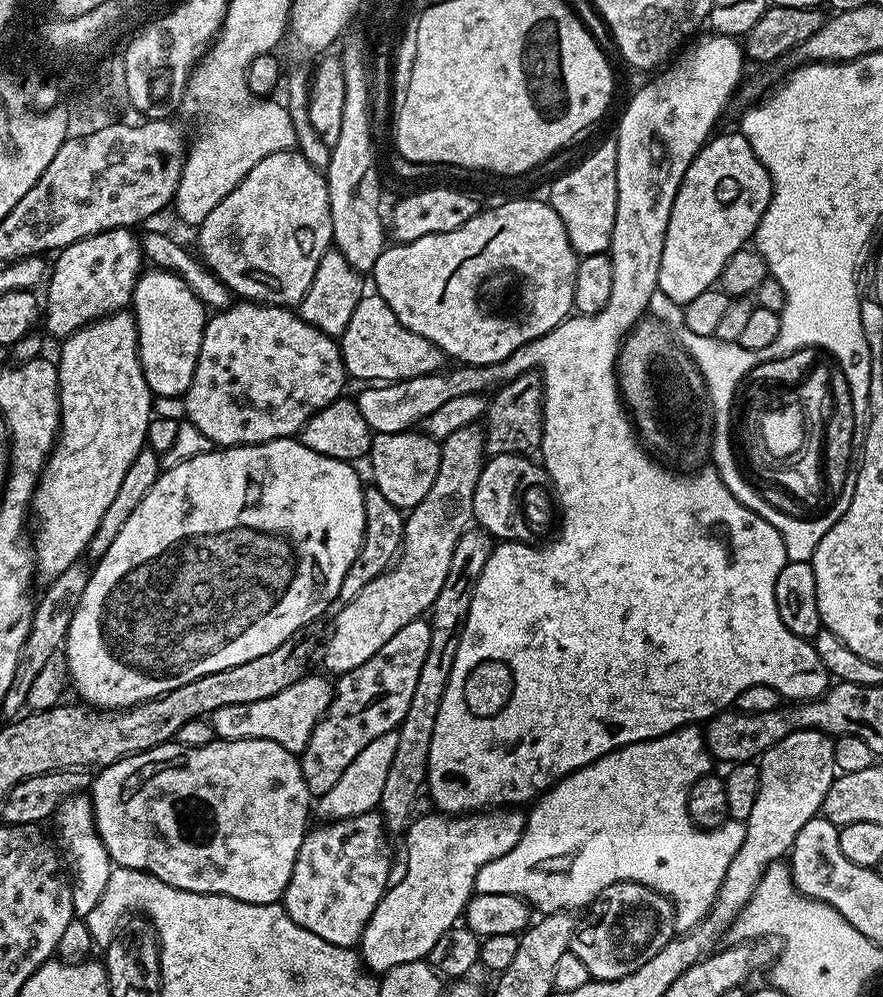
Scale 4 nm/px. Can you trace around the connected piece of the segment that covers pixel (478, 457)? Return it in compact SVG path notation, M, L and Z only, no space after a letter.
M479 423L462 426L462 430L454 430L454 434L450 434L441 443L438 478L434 478L430 494L426 494L426 498L407 513L404 541L400 544L399 556L391 568L374 578L374 582L366 582L366 586L362 586L358 598L346 602L339 609L341 612L337 614L336 621L332 624L332 633L324 644L325 673L343 674L362 666L362 662L374 658L374 654L378 654L378 650L382 650L382 646L386 646L386 642L390 642L390 638L394 638L394 634L398 634L402 626L421 619L431 609L434 598L438 598L442 586L446 583L454 546L458 546L458 538L462 538L464 531L473 523L474 486L478 486L478 478L485 463L484 429Z

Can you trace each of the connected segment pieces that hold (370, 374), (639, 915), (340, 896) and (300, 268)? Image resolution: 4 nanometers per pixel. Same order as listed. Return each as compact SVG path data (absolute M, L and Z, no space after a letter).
M366 294L360 299L353 317L350 318L350 326L346 326L346 330L343 336L339 337L338 343L344 359L345 373L351 379L353 376L356 380L364 380L360 382L412 379L418 375L439 373L444 368L443 364L446 363L446 357L438 346L434 346L429 340L422 338L422 334L414 334L414 330L406 330L406 326L402 326L402 322L398 322L394 310L390 310L390 306L386 306L384 299L375 294Z
M635 882L606 886L583 916L572 935L570 950L586 962L586 970L593 980L617 980L634 974L638 966L646 966L678 932L671 900L650 886Z
M379 811L364 812L345 820L330 820L313 827L305 836L294 862L294 874L286 886L282 903L286 914L334 946L355 949L370 914L388 891L392 856L388 853L389 833Z
M299 150L270 154L262 158L262 162L258 162L258 166L254 166L254 170L250 170L250 174L246 174L210 214L206 214L197 232L200 232L196 236L199 259L237 297L254 304L299 305L306 290L310 290L310 282L314 282L314 270L318 270L322 254L332 244L325 173L306 162Z

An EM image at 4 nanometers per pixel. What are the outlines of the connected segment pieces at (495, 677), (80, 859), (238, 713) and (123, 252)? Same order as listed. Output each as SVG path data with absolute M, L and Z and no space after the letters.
M701 35L679 59L656 74L661 76L656 76L649 84L642 85L633 94L632 101L625 106L624 113L620 116L620 129L614 133L618 210L614 214L614 230L608 247L614 266L610 299L606 301L606 306L602 306L602 310L598 310L598 314L569 315L568 319L537 341L537 360L542 361L539 371L544 377L544 433L538 452L539 455L544 455L544 468L556 483L556 496L560 499L558 507L564 517L564 528L555 539L543 546L532 542L497 543L490 554L490 562L486 562L486 567L482 569L482 578L478 578L474 602L470 602L470 614L458 642L458 654L454 654L454 670L450 670L450 682L446 682L446 694L442 694L442 702L438 706L434 738L430 738L426 792L427 795L432 795L432 800L440 807L437 809L441 813L471 814L491 809L493 806L527 805L556 781L564 779L571 772L577 772L579 768L590 766L590 762L622 746L670 734L684 724L711 720L719 712L731 709L738 694L742 694L742 690L747 690L750 686L774 686L774 690L778 690L781 698L788 702L817 700L830 687L828 671L826 666L822 666L822 658L818 658L815 643L798 638L798 634L790 634L790 630L782 626L782 618L778 618L778 602L774 602L774 582L778 582L778 570L782 570L782 566L789 561L782 534L778 534L778 530L774 530L774 526L770 526L766 518L754 514L754 510L738 502L738 498L730 494L726 482L722 482L715 468L704 466L691 474L677 474L671 467L653 458L634 431L629 413L622 403L620 385L616 383L616 360L620 357L620 345L625 335L632 331L636 321L647 313L644 311L647 310L652 295L657 295L660 286L658 270L662 266L662 246L668 244L666 226L670 222L670 210L674 206L674 198L678 194L682 178L690 162L713 135L712 127L719 122L728 99L735 92L737 95L742 84L740 75L744 72L746 57L741 41L730 36L707 35Z
M77 794L70 797L69 800L63 800L60 807L56 809L54 823L56 823L57 830L60 831L61 845L59 844L59 847L62 852L62 847L64 847L64 852L68 855L66 864L68 868L72 867L71 875L75 880L75 883L72 884L73 910L77 917L86 918L90 914L90 910L94 910L98 898L102 898L102 890L106 890L106 882L114 867L102 838L96 832L96 819L92 816L91 799L87 795Z
M306 674L286 686L286 690L278 690L278 694L259 702L242 702L242 706L222 706L214 710L210 723L215 735L222 740L269 740L291 752L303 752L314 726L324 716L334 695L333 681L327 675L319 675Z
M107 228L93 236L82 238L70 246L59 249L50 264L50 275L46 280L48 293L42 296L42 324L52 336L67 338L82 326L93 324L111 312L123 312L131 305L136 280L140 277L146 261L140 249L140 236L132 228Z

